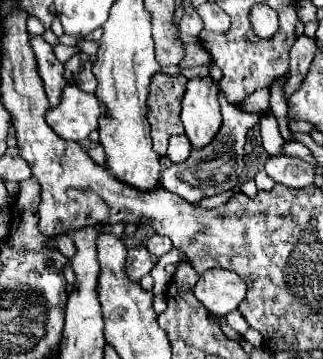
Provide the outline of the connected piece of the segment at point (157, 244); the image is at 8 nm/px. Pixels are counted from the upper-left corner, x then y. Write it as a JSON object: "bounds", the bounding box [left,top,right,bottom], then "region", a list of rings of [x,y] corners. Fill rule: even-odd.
{"bounds":[147,235,171,257],"region":[[[151,235],[149,239],[147,239],[147,249],[153,253],[153,255],[157,255],[157,257],[161,257],[161,255],[165,255],[167,251],[171,251],[171,239],[167,239],[165,235]]]}

